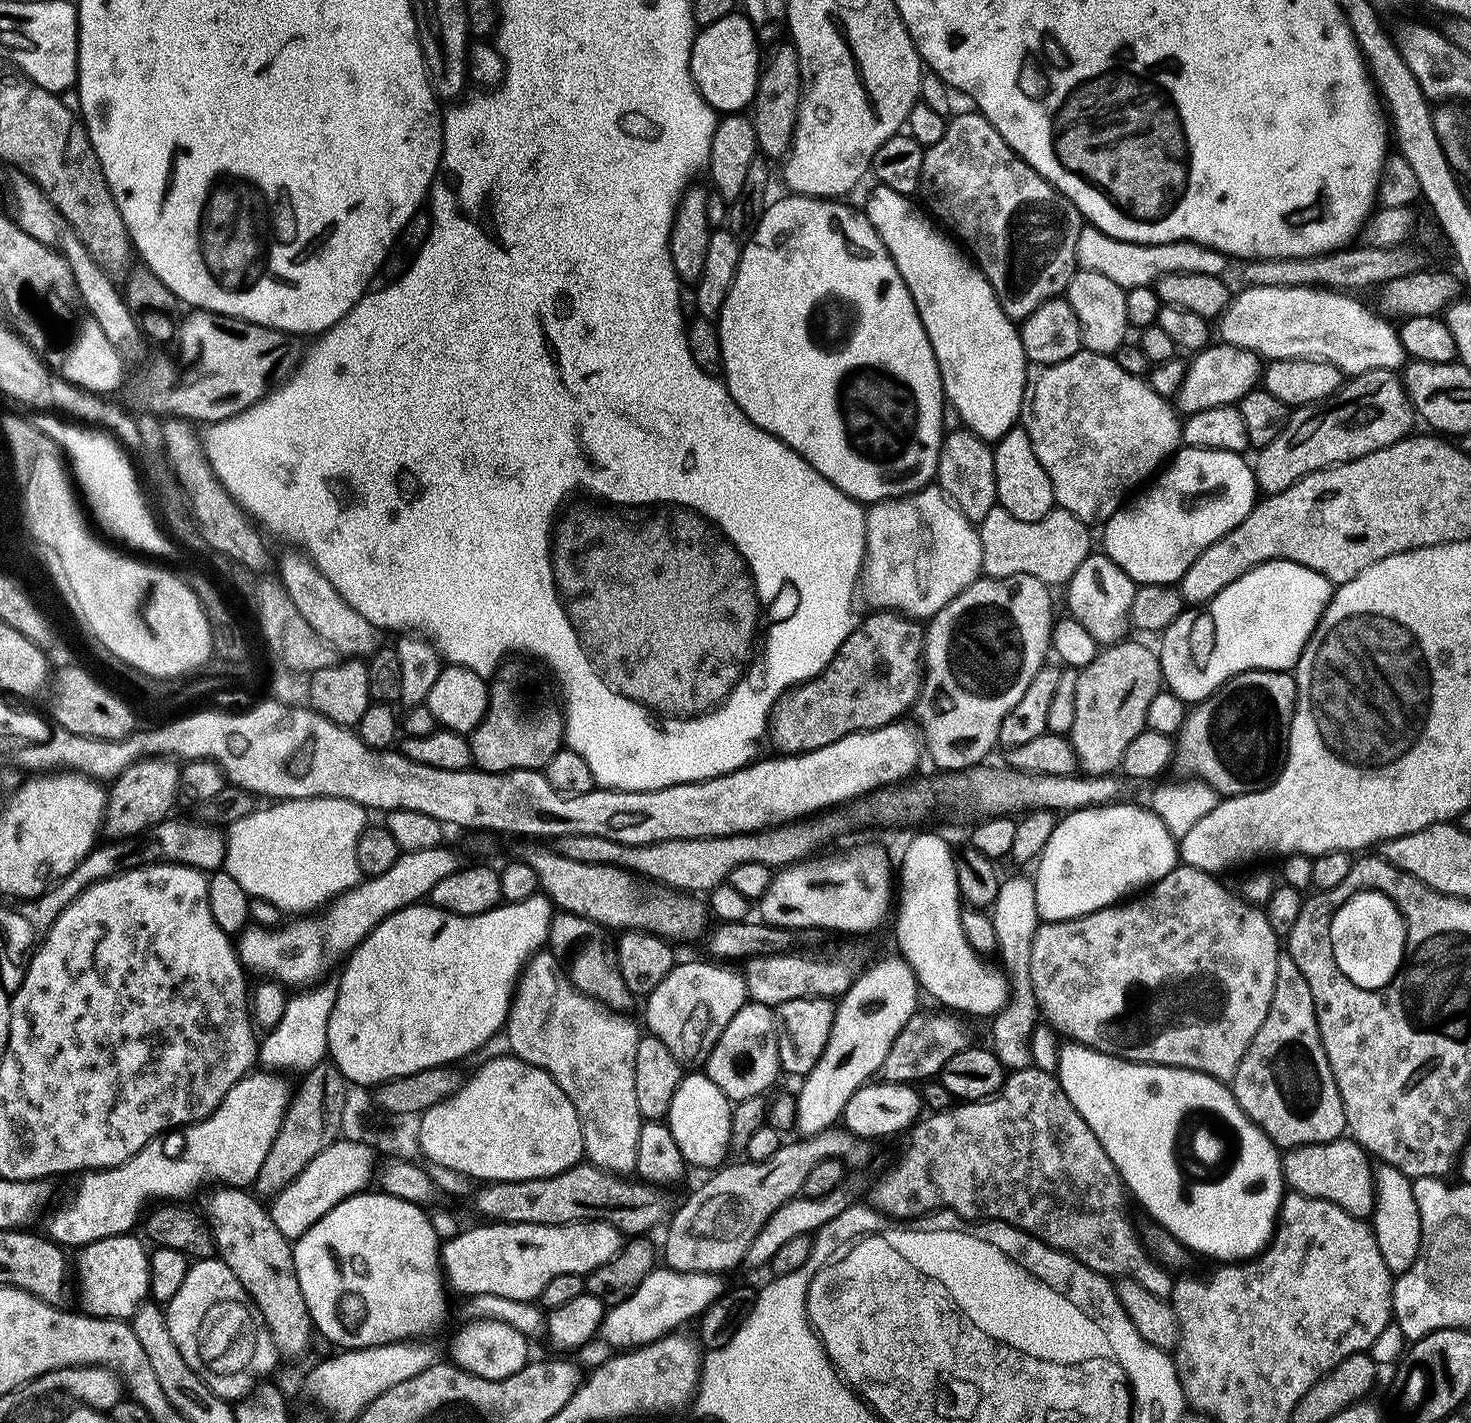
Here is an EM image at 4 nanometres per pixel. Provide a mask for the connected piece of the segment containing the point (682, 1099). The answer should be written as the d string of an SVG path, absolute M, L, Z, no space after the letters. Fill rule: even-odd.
M703 1071L681 1075L678 1090L674 1090L674 1098L670 1102L666 1123L670 1134L674 1134L674 1142L678 1142L685 1165L715 1170L729 1159L732 1105L728 1095L718 1090L718 1086L714 1086L712 1079Z

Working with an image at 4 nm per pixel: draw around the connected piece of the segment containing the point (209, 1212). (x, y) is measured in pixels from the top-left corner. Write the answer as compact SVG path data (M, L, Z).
M216 1186L212 1190L202 1216L212 1231L215 1255L234 1270L234 1278L238 1278L246 1294L252 1296L252 1302L258 1306L270 1330L277 1353L281 1357L302 1355L314 1337L314 1325L306 1298L302 1298L302 1286L298 1286L292 1244L282 1230L274 1226L271 1211L265 1205L263 1208L260 1205L263 1203L251 1191L227 1186Z

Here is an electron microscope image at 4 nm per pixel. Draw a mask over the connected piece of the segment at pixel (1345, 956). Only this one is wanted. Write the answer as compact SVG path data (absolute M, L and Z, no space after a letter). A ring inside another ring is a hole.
M1362 893L1358 901L1360 916L1342 911L1334 916L1332 966L1350 986L1378 986L1392 974L1402 948L1402 916L1390 896Z

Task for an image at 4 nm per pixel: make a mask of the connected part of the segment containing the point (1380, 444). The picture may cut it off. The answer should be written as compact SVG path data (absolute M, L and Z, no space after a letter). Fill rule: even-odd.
M1379 368L1353 375L1334 395L1297 407L1289 415L1282 434L1255 453L1256 460L1251 465L1257 489L1276 496L1306 474L1357 460L1404 439L1417 420L1403 379L1393 369Z

